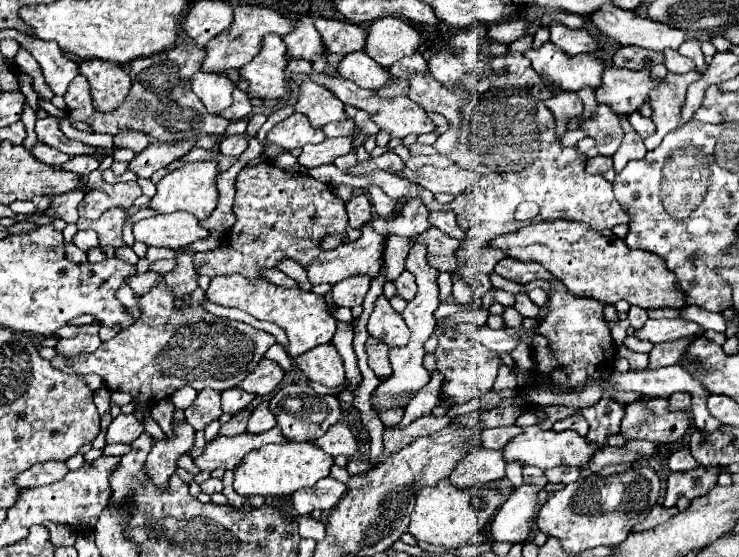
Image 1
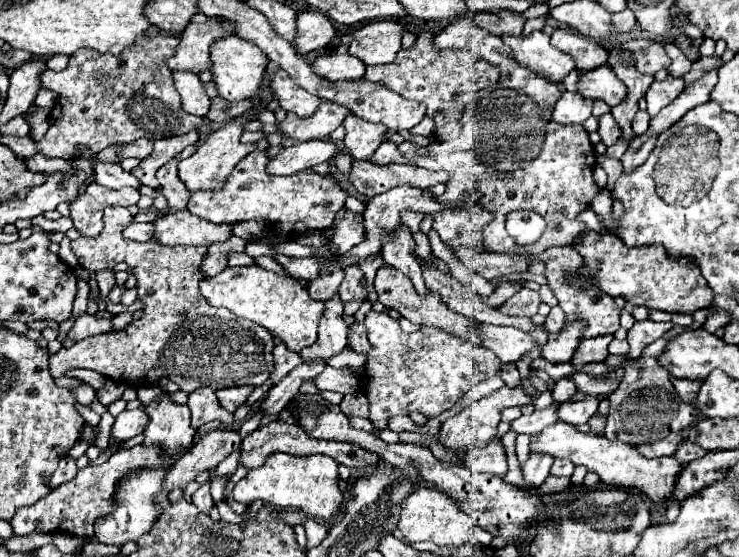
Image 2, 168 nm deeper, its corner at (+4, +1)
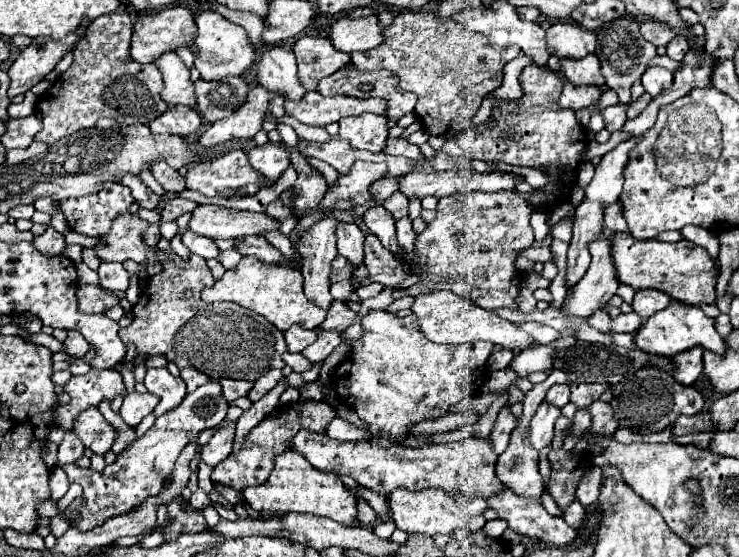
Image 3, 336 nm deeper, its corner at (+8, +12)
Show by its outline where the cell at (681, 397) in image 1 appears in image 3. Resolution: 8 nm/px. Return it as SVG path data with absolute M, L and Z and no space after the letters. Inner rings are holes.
M702 348L686 350L674 356L672 362L674 362L674 370L672 370L674 380L678 380L684 386L692 386L702 374Z

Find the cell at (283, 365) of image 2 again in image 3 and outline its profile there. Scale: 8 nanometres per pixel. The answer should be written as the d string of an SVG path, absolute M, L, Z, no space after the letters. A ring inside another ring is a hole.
M294 324L290 330L284 332L284 340L286 340L288 352L302 352L308 344L316 340L316 330L306 330L300 324Z

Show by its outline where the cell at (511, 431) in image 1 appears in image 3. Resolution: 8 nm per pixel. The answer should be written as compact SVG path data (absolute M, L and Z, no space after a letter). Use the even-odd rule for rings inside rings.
M554 384L548 394L546 394L546 402L548 404L554 404L556 408L564 408L568 404L568 398L570 398L570 388L568 384Z

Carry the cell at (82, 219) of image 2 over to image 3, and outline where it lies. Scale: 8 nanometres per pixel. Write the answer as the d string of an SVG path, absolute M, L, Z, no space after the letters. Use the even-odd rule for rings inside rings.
M110 182L102 184L102 190L82 198L70 198L60 202L68 226L86 236L102 236L110 230L116 214L126 212L134 202L128 186Z

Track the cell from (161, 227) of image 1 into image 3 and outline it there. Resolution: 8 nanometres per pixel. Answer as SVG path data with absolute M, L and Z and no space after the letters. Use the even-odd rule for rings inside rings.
M196 206L192 212L192 218L188 222L188 230L208 236L208 238L236 238L246 234L262 234L264 230L276 230L278 222L272 220L268 214L258 212L242 212L242 210L228 210L222 206Z

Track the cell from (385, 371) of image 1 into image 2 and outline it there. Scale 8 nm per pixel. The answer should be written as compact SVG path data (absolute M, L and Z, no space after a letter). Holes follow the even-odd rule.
M356 323L356 325L350 325L350 331L348 331L348 347L356 353L368 353L370 351L370 343L366 339L366 329Z

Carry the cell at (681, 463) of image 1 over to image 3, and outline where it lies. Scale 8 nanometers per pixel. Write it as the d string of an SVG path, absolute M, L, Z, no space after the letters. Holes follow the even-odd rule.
M694 432L694 434L680 436L674 442L678 442L678 444L692 444L692 446L698 446L698 448L708 448L712 436L714 436L714 432Z

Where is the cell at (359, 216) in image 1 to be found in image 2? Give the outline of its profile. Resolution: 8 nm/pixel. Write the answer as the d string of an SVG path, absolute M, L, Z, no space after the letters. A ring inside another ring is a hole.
M346 211L342 221L336 225L330 241L336 245L336 253L344 255L346 251L350 251L354 245L362 243L366 237L366 229L364 229L364 217L360 213L352 213Z

